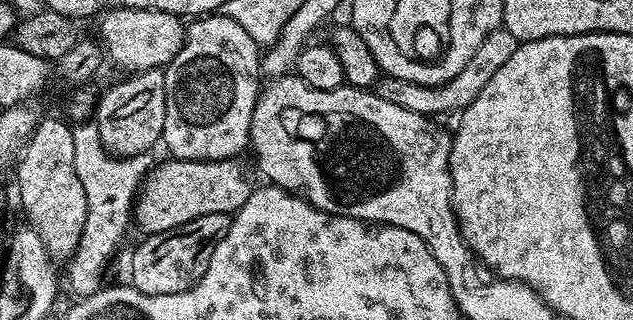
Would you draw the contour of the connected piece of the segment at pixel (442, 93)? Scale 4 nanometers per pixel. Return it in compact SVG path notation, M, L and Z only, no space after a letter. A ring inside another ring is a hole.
M504 29L492 31L483 41L483 45L479 45L479 49L475 49L475 57L471 57L471 61L467 61L465 68L455 78L442 83L440 87L428 87L419 85L415 81L403 81L385 75L378 78L375 84L375 94L383 101L391 101L391 105L399 105L399 109L407 109L411 113L419 113L426 117L445 115L448 111L460 113L467 105L471 105L471 101L475 101L475 97L479 97L483 85L487 85L487 81L491 81L491 77L495 77L499 65L503 65L503 61L507 61L507 57L511 57L511 53L515 53L518 45L518 36L512 35L510 31Z

